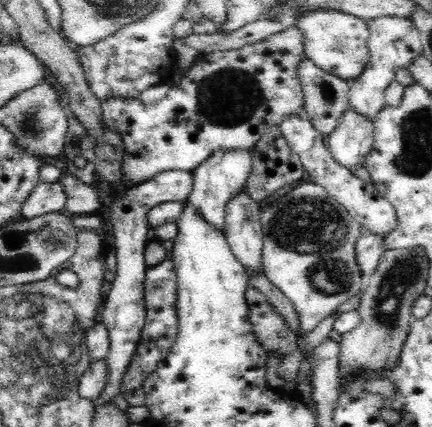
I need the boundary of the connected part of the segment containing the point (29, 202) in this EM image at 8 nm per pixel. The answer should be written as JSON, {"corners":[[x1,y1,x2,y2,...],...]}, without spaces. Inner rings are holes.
{"corners":[[39,183,25,201,22,208,22,219,32,219,47,213,61,211,67,202,64,186,61,183]]}

